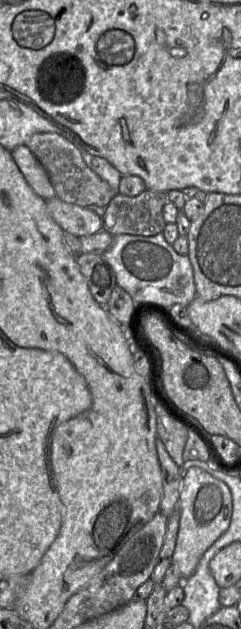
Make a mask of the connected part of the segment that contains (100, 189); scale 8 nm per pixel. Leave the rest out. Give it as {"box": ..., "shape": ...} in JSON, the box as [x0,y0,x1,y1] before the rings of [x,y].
{"box":[25,133,119,217],"shape":[[[35,133],[27,140],[25,146],[43,165],[59,199],[66,203],[93,209],[103,217],[105,208],[119,192],[87,166],[74,141],[59,133]]]}

